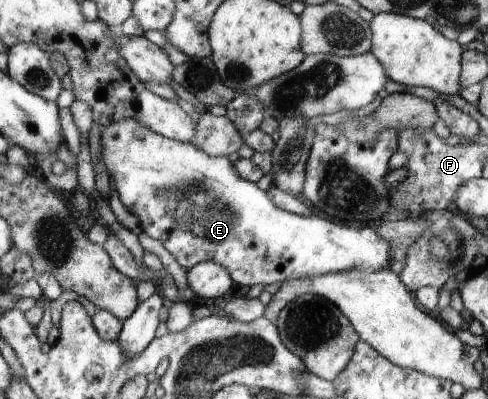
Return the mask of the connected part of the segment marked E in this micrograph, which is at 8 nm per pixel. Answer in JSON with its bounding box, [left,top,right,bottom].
[101,119,390,287]

